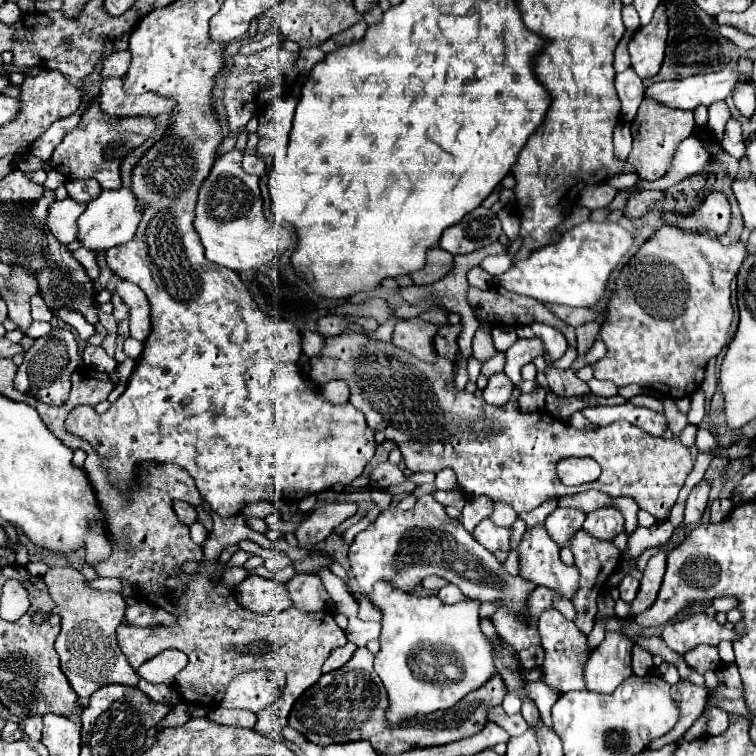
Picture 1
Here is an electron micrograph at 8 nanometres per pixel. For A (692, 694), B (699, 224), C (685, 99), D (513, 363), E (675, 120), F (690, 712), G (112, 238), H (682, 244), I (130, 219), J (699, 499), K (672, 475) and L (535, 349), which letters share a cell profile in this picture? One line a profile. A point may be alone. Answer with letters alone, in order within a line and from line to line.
A F
B
C
D L
E
G I
H
J
K

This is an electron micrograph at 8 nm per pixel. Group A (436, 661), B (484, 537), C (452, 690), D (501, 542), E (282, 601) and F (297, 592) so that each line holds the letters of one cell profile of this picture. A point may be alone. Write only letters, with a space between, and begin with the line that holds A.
A C
B D
E
F

